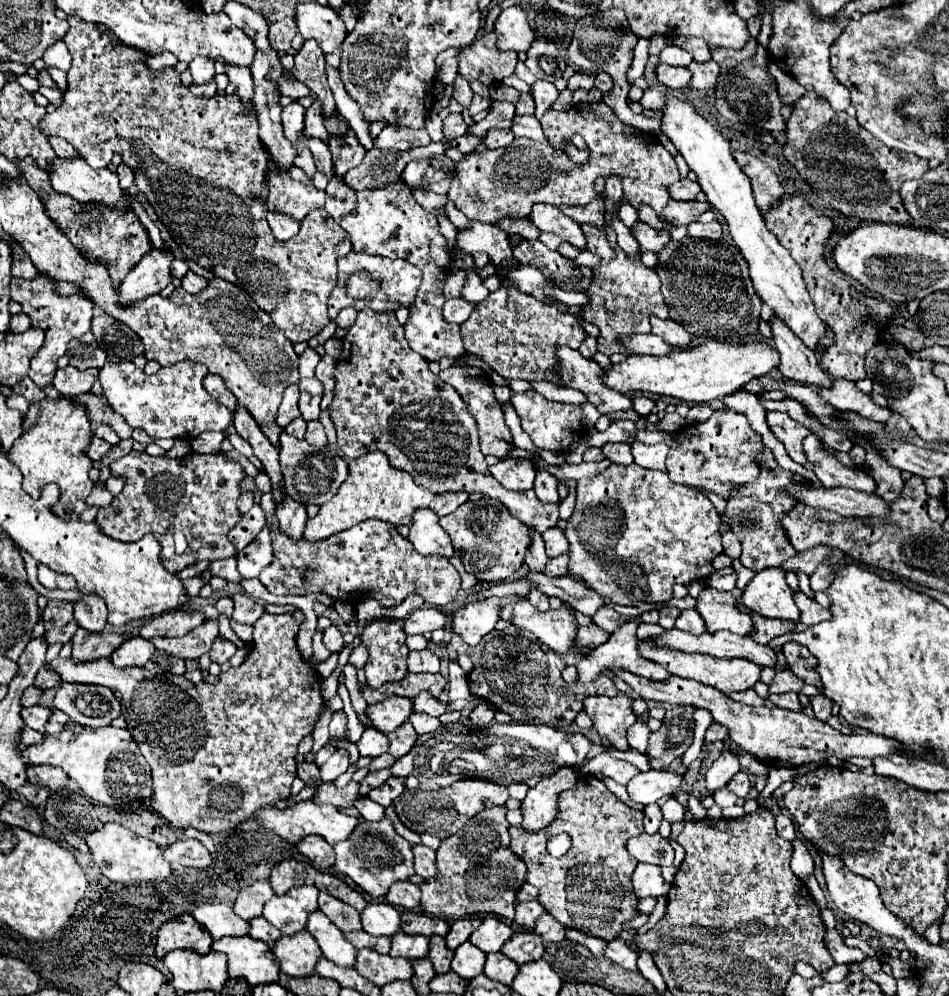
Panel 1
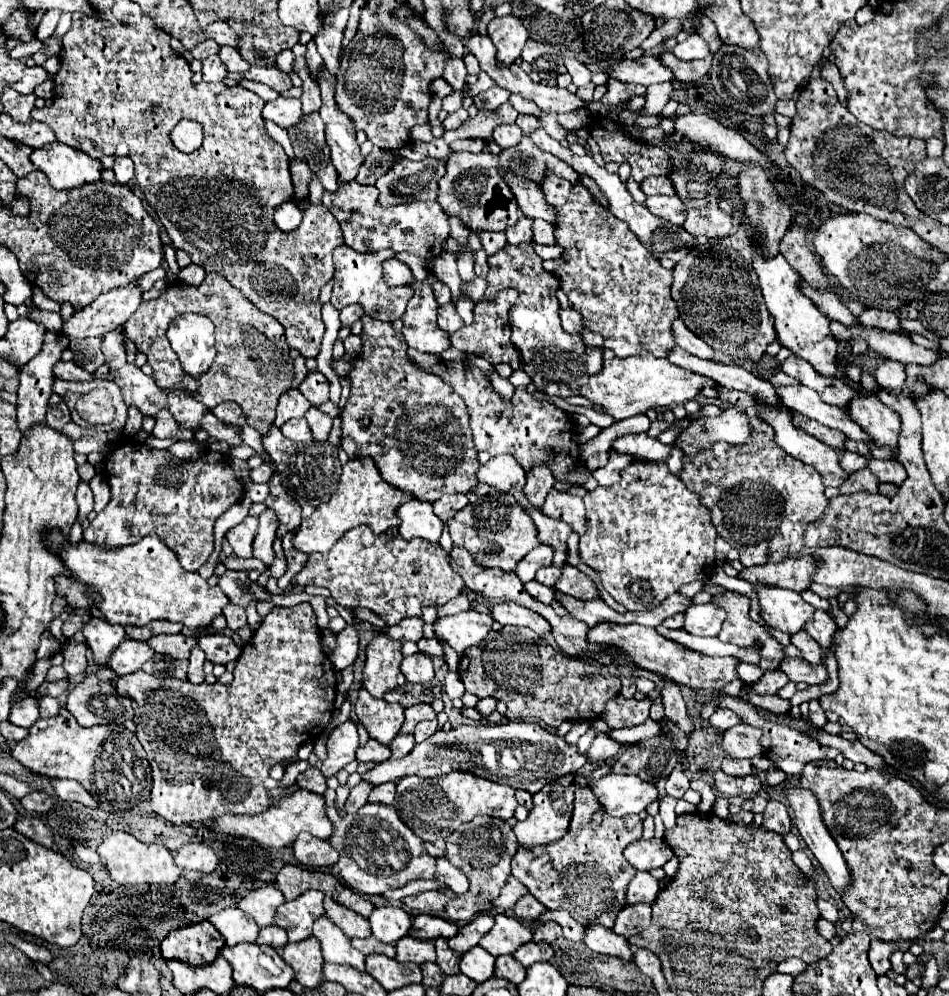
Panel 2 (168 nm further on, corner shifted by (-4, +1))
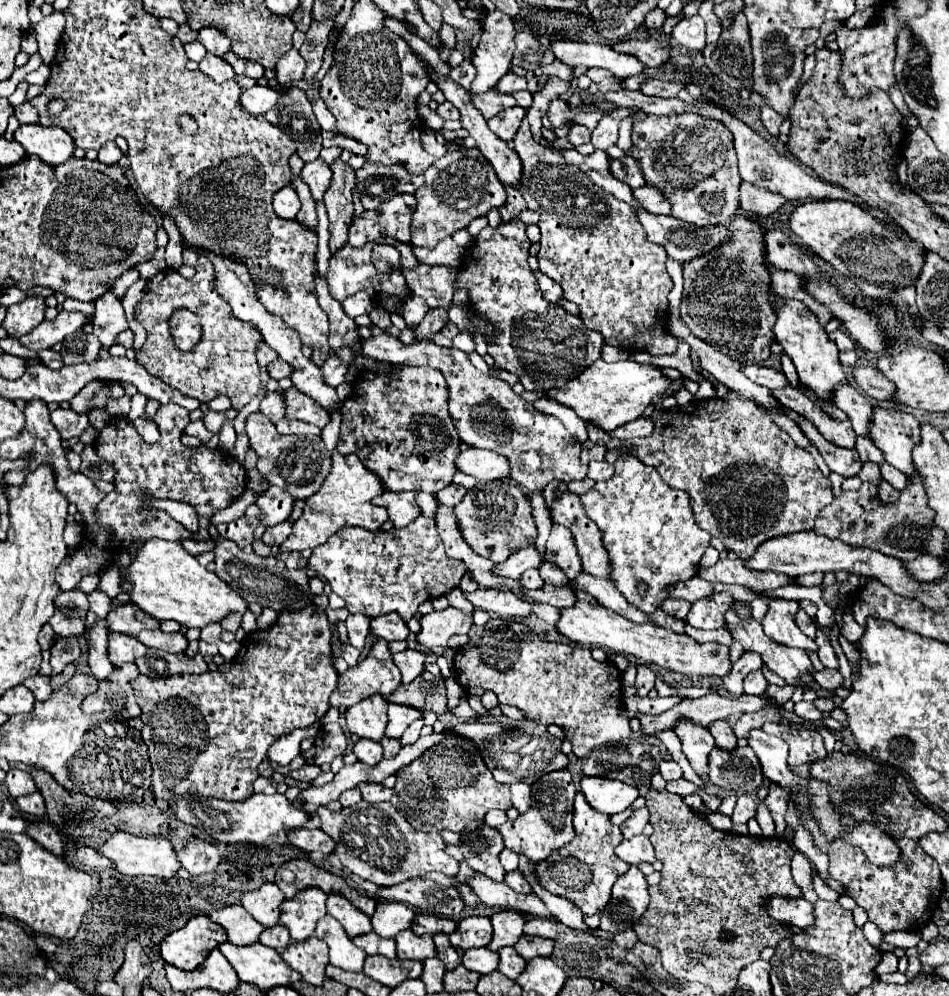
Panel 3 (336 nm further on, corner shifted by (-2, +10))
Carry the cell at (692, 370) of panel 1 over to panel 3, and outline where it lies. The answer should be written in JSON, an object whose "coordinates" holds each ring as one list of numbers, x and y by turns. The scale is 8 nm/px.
{"coordinates":[[598,359,576,379,568,381,558,389,548,389,546,397,574,409,576,415,586,423,592,423,606,433,612,433,616,427,638,419,652,401,662,399,670,391,670,383,672,381,660,371,660,367,642,365,632,359,620,363,606,363]]}

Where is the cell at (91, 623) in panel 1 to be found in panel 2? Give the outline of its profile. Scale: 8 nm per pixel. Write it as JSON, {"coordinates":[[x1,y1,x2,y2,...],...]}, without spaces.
{"coordinates":[[90,620,84,624,84,638,94,652,94,662,104,664,108,662,112,650,124,640,126,632,122,626,106,624,106,620]]}

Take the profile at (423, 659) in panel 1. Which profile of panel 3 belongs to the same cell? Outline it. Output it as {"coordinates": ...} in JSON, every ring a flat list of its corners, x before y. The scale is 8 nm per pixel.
{"coordinates":[[408,649,404,653,396,653,392,657,392,661,396,663,396,667,402,673,402,683,410,683,412,679,416,679,422,671,424,671,424,653]]}

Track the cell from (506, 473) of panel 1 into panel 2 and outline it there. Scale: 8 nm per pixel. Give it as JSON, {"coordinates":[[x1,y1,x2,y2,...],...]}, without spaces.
{"coordinates":[[494,456,478,470,478,480,500,492,512,488,522,490,526,484,526,470,512,456]]}

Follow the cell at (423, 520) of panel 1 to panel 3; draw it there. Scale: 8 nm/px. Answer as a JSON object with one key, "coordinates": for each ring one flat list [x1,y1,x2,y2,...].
{"coordinates":[[384,491,376,499,372,499,372,503,382,505,388,511,388,519,394,523,394,527,406,527,408,523,412,523,412,519,416,519,416,515,420,515,420,507,416,505,412,491]]}

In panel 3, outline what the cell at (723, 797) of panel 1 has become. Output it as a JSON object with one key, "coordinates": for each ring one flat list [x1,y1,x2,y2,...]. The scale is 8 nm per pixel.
{"coordinates":[[748,745,734,747,732,751,714,747,710,753,708,777,714,785,738,793,752,793,764,783,760,763]]}

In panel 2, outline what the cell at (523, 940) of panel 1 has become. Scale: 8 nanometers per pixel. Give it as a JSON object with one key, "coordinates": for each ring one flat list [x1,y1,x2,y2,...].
{"coordinates":[[526,942,522,944,522,948,518,948,514,954,512,954,522,966,532,966,534,962,544,962,544,960,550,960,552,958,552,948,550,944,546,942]]}

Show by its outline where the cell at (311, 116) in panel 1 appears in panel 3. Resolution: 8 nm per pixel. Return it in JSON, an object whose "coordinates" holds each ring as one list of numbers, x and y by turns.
{"coordinates":[[290,49,286,55,282,55,274,67,276,71,276,81,286,85,292,79,302,79,304,77,304,59,296,49]]}

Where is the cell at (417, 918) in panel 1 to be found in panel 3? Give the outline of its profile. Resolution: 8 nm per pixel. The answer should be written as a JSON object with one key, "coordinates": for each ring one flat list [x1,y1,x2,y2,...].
{"coordinates":[[416,915,414,923,412,923,412,931,416,935,434,935,434,933,446,933,450,935,452,931,456,931,456,921,452,919,440,919,436,915]]}

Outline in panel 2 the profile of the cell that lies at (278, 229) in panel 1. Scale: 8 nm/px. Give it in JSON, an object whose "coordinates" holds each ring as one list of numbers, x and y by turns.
{"coordinates":[[284,202,280,206,276,206,274,212,274,224,282,230,282,232,292,232,300,226,302,222,302,210,296,204]]}

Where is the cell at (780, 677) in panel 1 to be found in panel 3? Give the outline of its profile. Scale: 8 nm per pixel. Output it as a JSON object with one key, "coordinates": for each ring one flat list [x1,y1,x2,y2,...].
{"coordinates":[[758,669,758,671,752,671,752,673,744,679,744,693,746,693,746,695,764,695,766,687,768,687,768,681,764,679,764,675,762,675,760,669]]}

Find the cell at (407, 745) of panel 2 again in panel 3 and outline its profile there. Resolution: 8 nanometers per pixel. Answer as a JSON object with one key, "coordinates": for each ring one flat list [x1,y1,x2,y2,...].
{"coordinates":[[382,739,380,745,382,745,382,749,384,749,384,759,396,757,398,751,400,751,400,741,398,741,398,739,394,739,394,741,392,741,392,739]]}

